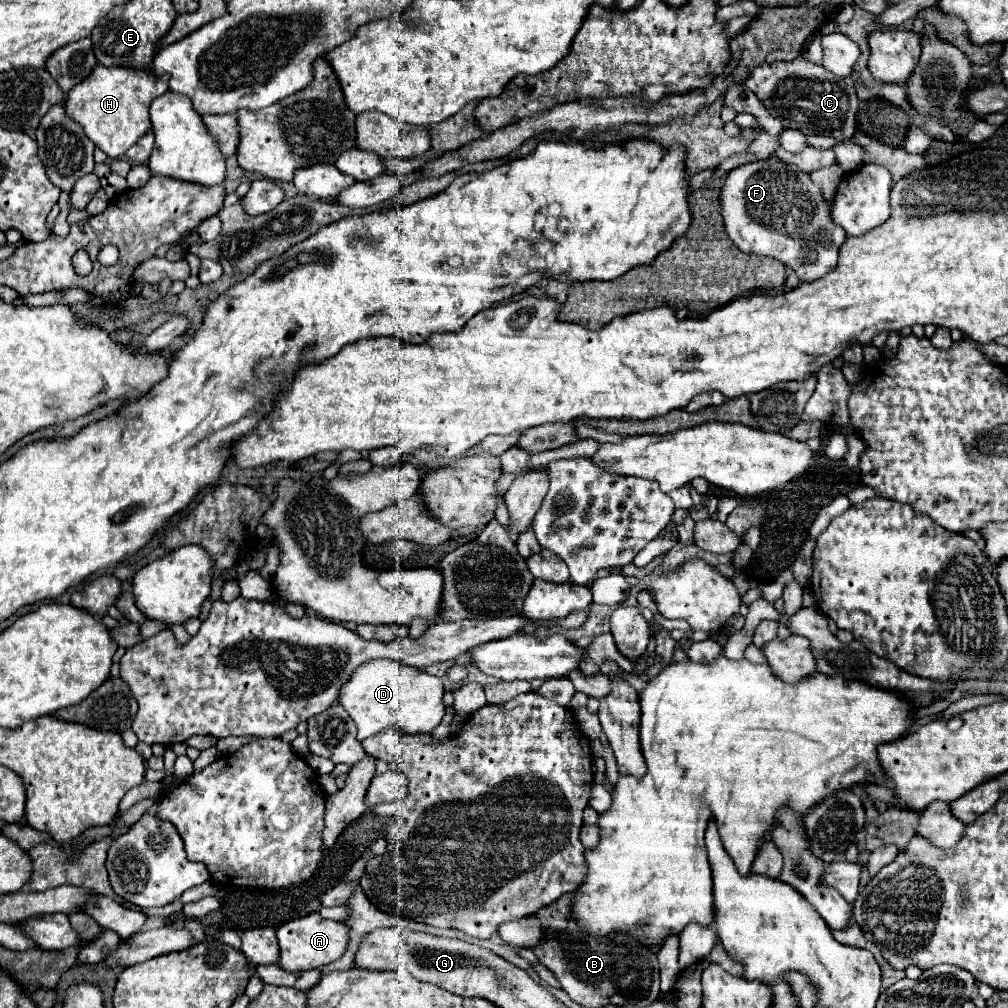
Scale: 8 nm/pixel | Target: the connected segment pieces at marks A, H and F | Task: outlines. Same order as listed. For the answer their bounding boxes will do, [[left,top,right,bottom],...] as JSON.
[[277,914,349,972],[65,64,167,158],[719,156,845,282]]

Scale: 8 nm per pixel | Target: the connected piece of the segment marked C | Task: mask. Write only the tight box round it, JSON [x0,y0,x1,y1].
[745,56,859,140]

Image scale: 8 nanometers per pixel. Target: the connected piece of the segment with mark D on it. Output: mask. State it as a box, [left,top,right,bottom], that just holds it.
[339,660,445,740]

